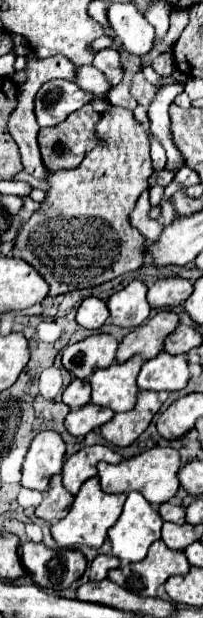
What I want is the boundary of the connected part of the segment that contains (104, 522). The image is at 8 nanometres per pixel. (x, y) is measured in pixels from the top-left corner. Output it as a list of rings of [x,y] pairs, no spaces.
[[[92,477],[82,483],[78,495],[74,497],[72,509],[64,519],[52,525],[52,537],[54,541],[60,539],[56,545],[58,547],[74,547],[74,545],[88,545],[88,547],[100,547],[106,539],[108,529],[118,521],[122,513],[122,505],[126,501],[126,495],[108,495],[100,489],[98,477]]]

